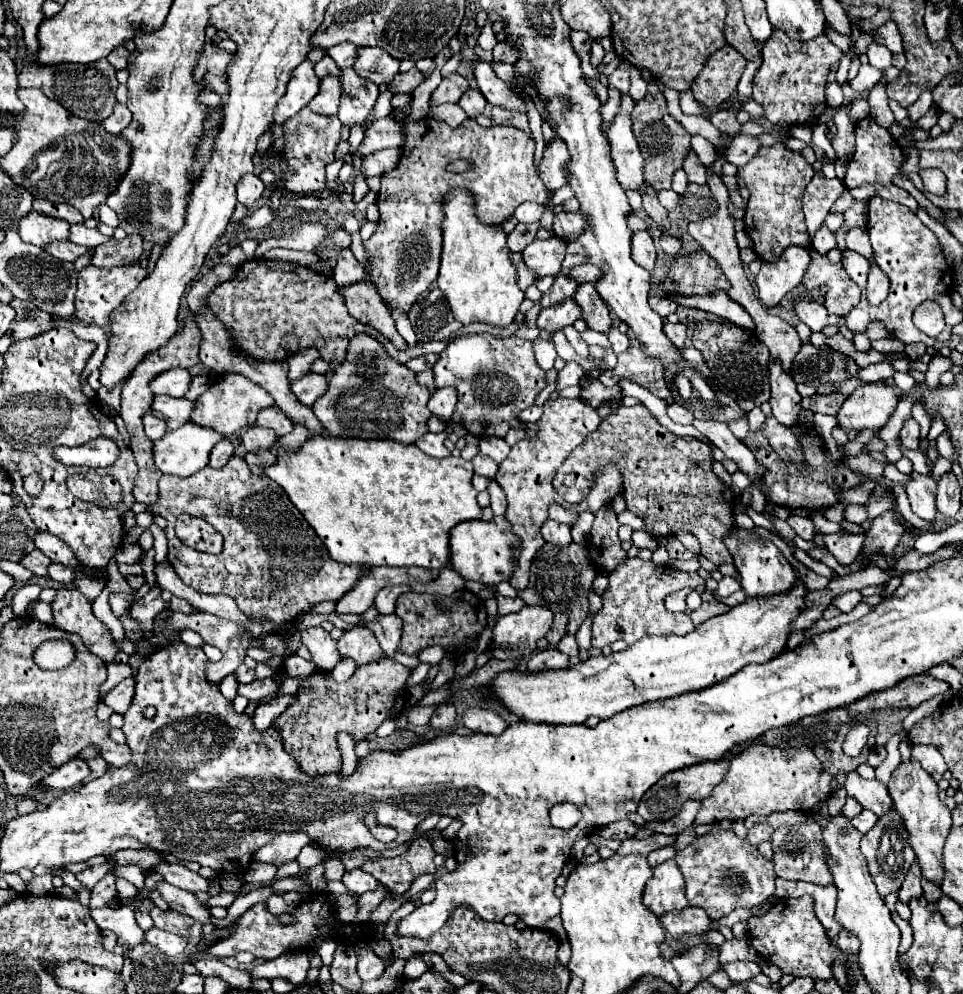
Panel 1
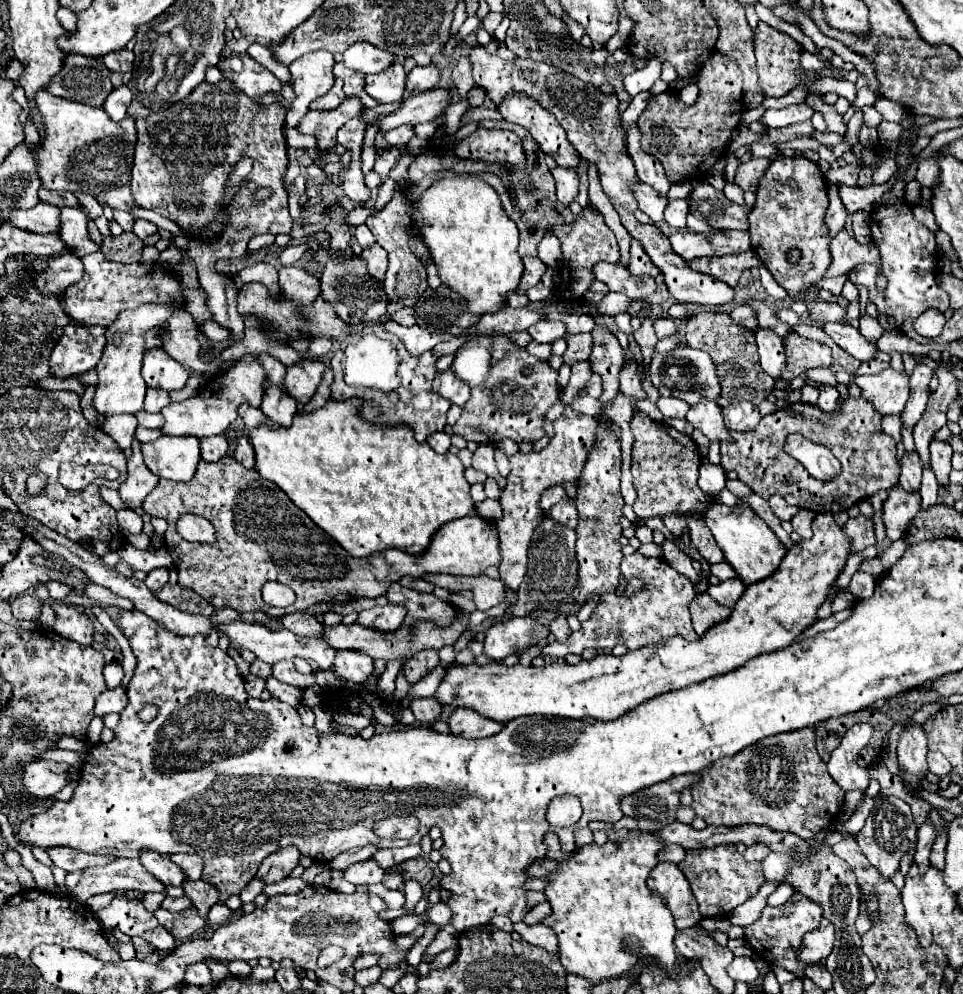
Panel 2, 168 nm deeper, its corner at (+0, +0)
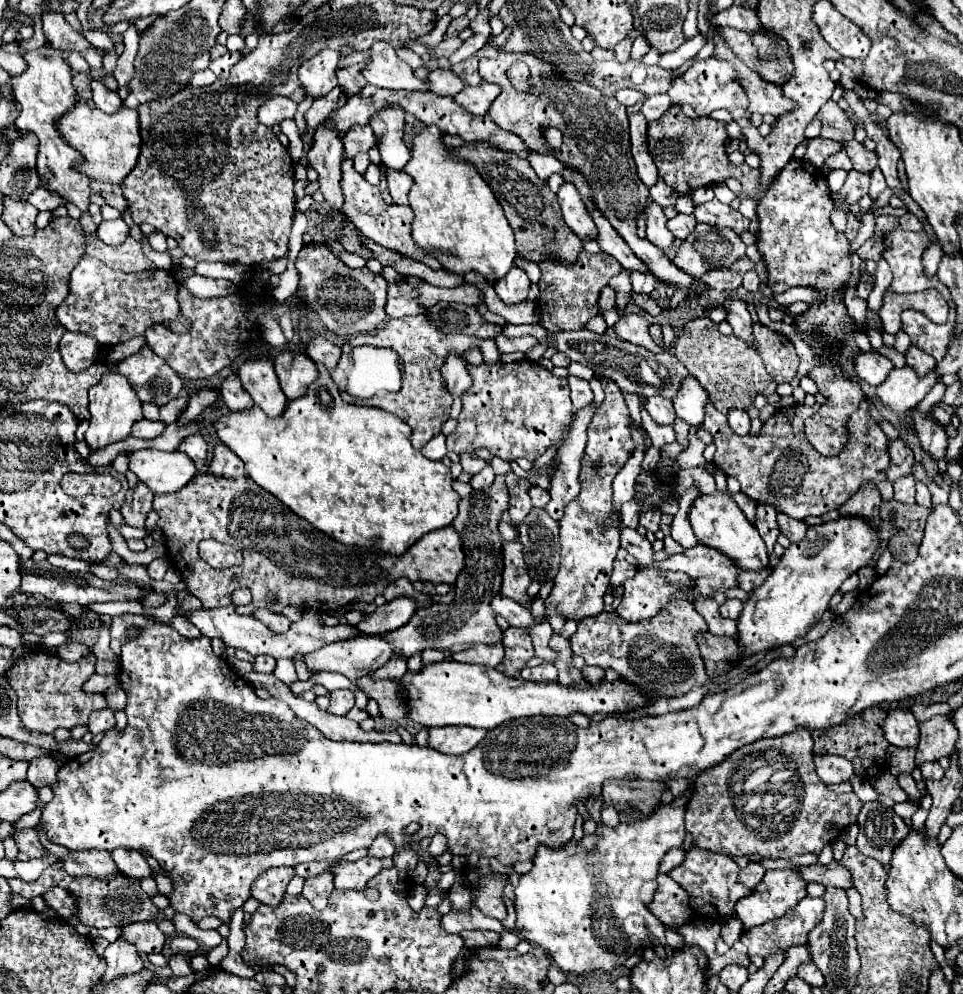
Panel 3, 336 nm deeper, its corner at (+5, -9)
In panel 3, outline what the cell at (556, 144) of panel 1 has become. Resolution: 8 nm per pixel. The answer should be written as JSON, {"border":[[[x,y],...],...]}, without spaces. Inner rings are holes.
{"border":[[[563,184],[557,192],[557,200],[559,206],[563,210],[563,218],[567,222],[567,226],[579,236],[579,238],[595,238],[595,224],[591,220],[591,216],[587,214],[581,196],[577,194],[577,190],[571,184]]]}

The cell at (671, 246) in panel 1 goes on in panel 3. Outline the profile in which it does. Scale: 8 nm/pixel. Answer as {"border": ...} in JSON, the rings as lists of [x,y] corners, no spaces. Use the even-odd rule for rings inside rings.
{"border":[[[697,224],[691,236],[681,242],[673,262],[693,278],[699,278],[701,274],[729,266],[731,262],[743,258],[745,246],[739,234],[735,234],[731,228],[715,228]]]}

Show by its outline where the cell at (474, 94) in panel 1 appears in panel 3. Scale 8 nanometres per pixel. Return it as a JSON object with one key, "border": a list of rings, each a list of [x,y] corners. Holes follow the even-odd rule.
{"border":[[[481,84],[477,88],[469,88],[465,86],[463,92],[459,92],[453,100],[461,106],[461,108],[467,108],[467,112],[479,116],[479,114],[487,114],[491,102],[495,100],[495,96],[499,94],[499,86],[497,84]]]}

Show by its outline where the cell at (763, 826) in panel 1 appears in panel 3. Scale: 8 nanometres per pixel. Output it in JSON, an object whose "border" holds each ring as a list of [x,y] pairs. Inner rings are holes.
{"border":[[[749,862],[749,864],[739,872],[739,882],[741,882],[745,888],[753,890],[753,888],[761,882],[763,874],[765,874],[765,868],[763,868],[759,862]]]}

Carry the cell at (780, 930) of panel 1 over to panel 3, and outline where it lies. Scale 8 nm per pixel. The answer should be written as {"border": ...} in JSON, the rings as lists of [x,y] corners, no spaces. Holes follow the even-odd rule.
{"border":[[[803,898],[779,920],[745,930],[741,934],[741,942],[749,948],[749,956],[757,954],[767,958],[775,950],[787,950],[797,942],[807,942],[807,936],[819,924],[823,910],[825,904],[821,898]]]}

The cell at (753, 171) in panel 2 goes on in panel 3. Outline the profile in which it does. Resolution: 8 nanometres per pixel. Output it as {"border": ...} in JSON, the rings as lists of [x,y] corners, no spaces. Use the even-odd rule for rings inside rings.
{"border":[[[671,106],[665,110],[665,114],[659,120],[653,120],[647,126],[647,142],[649,142],[649,154],[659,170],[659,176],[677,192],[677,194],[691,194],[701,186],[711,186],[715,182],[725,182],[729,178],[735,178],[743,190],[739,200],[755,198],[763,184],[759,180],[759,170],[749,168],[747,164],[731,166],[725,152],[727,142],[727,128],[725,122],[713,120],[713,118],[687,118],[679,106]]]}

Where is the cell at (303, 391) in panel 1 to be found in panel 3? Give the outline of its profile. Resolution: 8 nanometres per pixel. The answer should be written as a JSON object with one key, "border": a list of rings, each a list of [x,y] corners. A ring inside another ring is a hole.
{"border":[[[281,352],[275,358],[275,372],[281,384],[281,390],[289,400],[301,398],[307,394],[307,388],[319,378],[315,362],[297,352]]]}

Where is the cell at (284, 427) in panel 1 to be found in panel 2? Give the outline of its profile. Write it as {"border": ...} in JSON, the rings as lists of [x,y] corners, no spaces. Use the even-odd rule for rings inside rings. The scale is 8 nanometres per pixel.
{"border":[[[266,381],[260,409],[268,419],[274,419],[280,425],[290,425],[294,413],[298,411],[298,401],[288,393],[284,393],[278,385]]]}

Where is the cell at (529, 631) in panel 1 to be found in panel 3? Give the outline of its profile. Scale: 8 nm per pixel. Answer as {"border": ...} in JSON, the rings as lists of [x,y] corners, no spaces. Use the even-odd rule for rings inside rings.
{"border":[[[475,644],[467,650],[455,652],[453,660],[455,662],[465,662],[465,664],[485,664],[485,666],[499,666],[503,660],[503,644]]]}

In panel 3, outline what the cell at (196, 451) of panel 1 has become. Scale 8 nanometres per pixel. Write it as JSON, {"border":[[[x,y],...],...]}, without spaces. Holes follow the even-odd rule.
{"border":[[[155,448],[131,452],[129,470],[147,484],[153,494],[177,492],[197,472],[193,460],[185,452],[163,452]]]}

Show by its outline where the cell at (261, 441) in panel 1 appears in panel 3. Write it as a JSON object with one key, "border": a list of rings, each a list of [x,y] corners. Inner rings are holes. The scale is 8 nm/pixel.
{"border":[[[227,376],[221,384],[221,396],[223,396],[223,402],[227,404],[229,410],[233,412],[245,412],[253,406],[253,400],[247,392],[243,392],[243,386],[239,382],[237,376]]]}

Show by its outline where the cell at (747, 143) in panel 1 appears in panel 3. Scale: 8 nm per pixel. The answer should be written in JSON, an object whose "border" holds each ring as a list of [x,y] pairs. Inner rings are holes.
{"border":[[[817,136],[817,138],[809,138],[807,144],[805,144],[805,148],[807,148],[807,152],[805,152],[805,160],[811,162],[811,164],[815,164],[815,166],[819,168],[819,166],[825,162],[825,158],[827,158],[829,154],[841,150],[841,144]]]}

